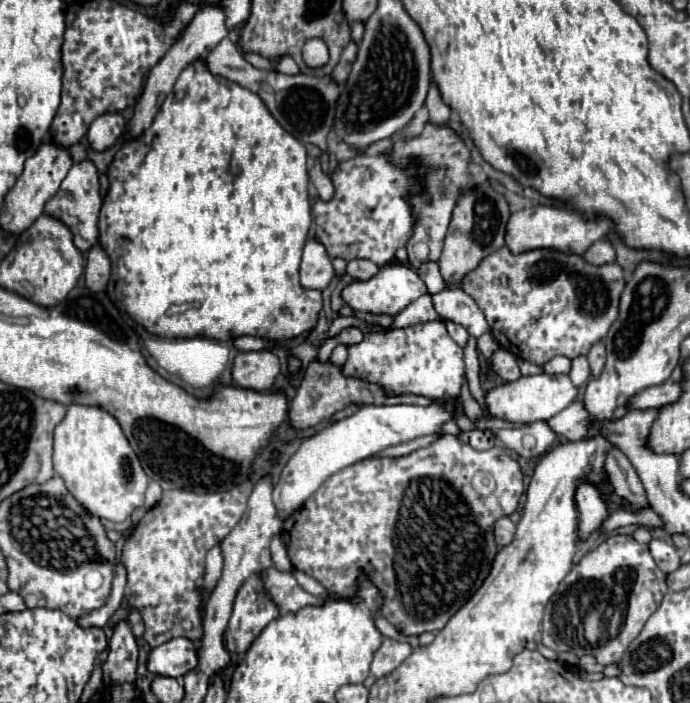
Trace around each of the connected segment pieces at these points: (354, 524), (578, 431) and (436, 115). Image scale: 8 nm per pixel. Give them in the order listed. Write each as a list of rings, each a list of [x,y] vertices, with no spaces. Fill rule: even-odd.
[[[443,434],[437,442],[433,442],[431,446],[427,448],[421,448],[421,450],[415,450],[411,452],[409,456],[401,456],[401,458],[369,458],[369,460],[363,460],[363,462],[357,462],[357,464],[351,464],[343,470],[339,470],[337,474],[333,474],[329,480],[325,480],[319,490],[303,504],[301,510],[293,512],[289,516],[289,520],[283,522],[283,530],[281,530],[281,540],[285,542],[287,546],[287,554],[289,554],[289,560],[293,564],[293,568],[305,572],[307,576],[315,578],[319,584],[325,586],[325,590],[333,592],[333,594],[339,594],[339,596],[353,596],[357,586],[357,578],[361,574],[361,570],[365,570],[365,574],[375,582],[375,586],[381,590],[383,598],[385,598],[385,604],[383,604],[383,618],[387,618],[397,630],[401,630],[403,634],[411,636],[419,636],[423,632],[439,632],[447,622],[449,618],[479,590],[479,586],[483,584],[483,580],[489,576],[491,572],[491,564],[493,564],[493,558],[497,554],[497,544],[495,544],[495,538],[493,538],[493,524],[495,520],[503,518],[503,516],[509,516],[515,512],[517,508],[517,502],[519,502],[519,496],[523,492],[523,474],[521,474],[521,468],[519,464],[509,456],[507,450],[495,446],[491,450],[485,450],[485,452],[479,452],[479,450],[473,450],[471,446],[467,444],[461,444],[455,436],[451,434]],[[475,472],[489,472],[493,474],[493,478],[497,480],[497,488],[493,494],[489,496],[479,496],[473,486],[471,486],[471,478]]]
[[[575,400],[571,406],[561,410],[555,418],[549,420],[549,426],[559,434],[565,436],[567,440],[583,440],[589,436],[589,430],[593,426],[591,414],[585,410],[585,404]]]
[[[431,82],[429,86],[429,94],[427,94],[427,100],[425,100],[425,106],[429,110],[429,120],[435,122],[435,124],[445,124],[449,120],[449,106],[441,100],[441,94],[439,94],[439,88],[435,82]]]

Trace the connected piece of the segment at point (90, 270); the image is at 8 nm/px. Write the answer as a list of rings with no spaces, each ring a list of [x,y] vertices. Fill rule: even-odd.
[[[95,244],[87,254],[87,268],[85,268],[85,282],[91,292],[103,292],[109,282],[109,270],[111,262],[105,254],[105,250]]]

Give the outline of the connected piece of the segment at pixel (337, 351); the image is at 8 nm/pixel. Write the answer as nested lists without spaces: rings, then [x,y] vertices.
[[[337,345],[330,356],[330,362],[336,366],[342,367],[347,361],[348,348],[345,345]]]

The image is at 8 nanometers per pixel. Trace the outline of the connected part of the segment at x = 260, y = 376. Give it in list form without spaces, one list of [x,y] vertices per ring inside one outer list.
[[[257,350],[257,352],[239,352],[233,358],[231,374],[237,386],[265,392],[273,386],[279,370],[281,370],[279,358],[271,350]]]

